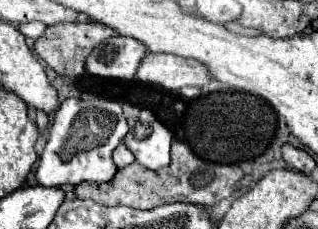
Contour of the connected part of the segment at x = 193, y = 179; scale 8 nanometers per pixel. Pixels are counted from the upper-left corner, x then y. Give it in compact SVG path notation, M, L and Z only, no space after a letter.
M175 143L171 147L171 163L165 169L149 171L137 163L127 165L125 169L119 169L113 177L113 181L101 183L101 185L89 185L85 189L85 183L77 185L73 189L75 199L93 199L99 205L127 205L133 209L153 209L163 203L199 203L205 207L213 207L221 199L233 195L237 189L237 181L241 181L243 171L237 165L221 165L221 163L209 163L199 159L187 143Z

